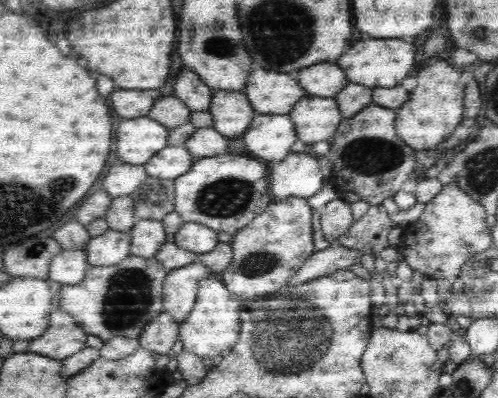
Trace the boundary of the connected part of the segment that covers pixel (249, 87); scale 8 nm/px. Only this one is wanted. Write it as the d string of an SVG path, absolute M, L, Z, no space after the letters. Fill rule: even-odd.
M254 68L248 74L248 82L244 86L244 94L256 113L260 114L289 114L292 106L304 98L306 92L294 76L273 70Z

